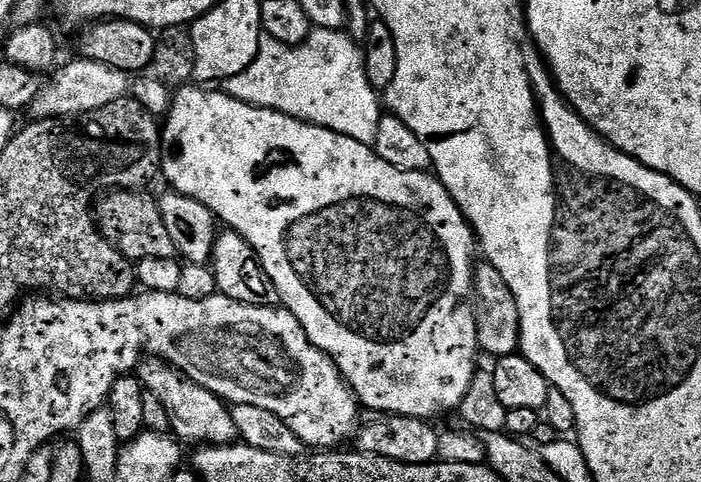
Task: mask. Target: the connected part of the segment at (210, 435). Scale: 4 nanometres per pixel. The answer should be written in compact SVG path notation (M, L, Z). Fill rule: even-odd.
M141 359L138 375L145 392L154 394L154 398L158 398L162 406L166 406L166 414L170 414L172 432L181 441L189 440L190 443L196 444L195 446L219 446L233 443L237 439L231 407L210 390L189 380L165 360Z

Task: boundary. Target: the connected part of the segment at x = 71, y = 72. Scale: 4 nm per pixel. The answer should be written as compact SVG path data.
M75 58L68 65L57 67L51 73L52 81L41 87L38 98L30 107L32 120L50 120L81 116L83 112L93 112L102 106L110 106L110 102L125 99L130 92L130 76L127 72L119 72L105 64L93 60Z

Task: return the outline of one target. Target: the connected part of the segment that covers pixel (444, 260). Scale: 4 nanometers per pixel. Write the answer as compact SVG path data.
M184 86L172 97L172 106L162 120L160 129L160 172L169 180L171 187L183 196L202 202L216 215L221 225L236 232L260 257L266 274L274 282L283 307L298 318L302 330L318 350L332 357L340 377L348 383L357 401L365 409L393 412L399 416L433 418L447 408L459 409L463 396L470 390L472 379L478 371L476 354L476 316L473 308L474 261L478 256L478 241L472 225L446 190L444 183L431 171L407 172L382 162L371 144L354 142L354 138L338 134L334 130L308 124L293 116L259 108L228 96L223 90L207 92L204 86Z

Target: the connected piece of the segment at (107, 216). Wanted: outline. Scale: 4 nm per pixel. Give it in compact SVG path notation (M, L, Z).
M113 190L101 195L94 204L96 223L111 244L133 262L146 258L173 258L177 255L170 233L162 222L157 197L147 196L144 190Z

